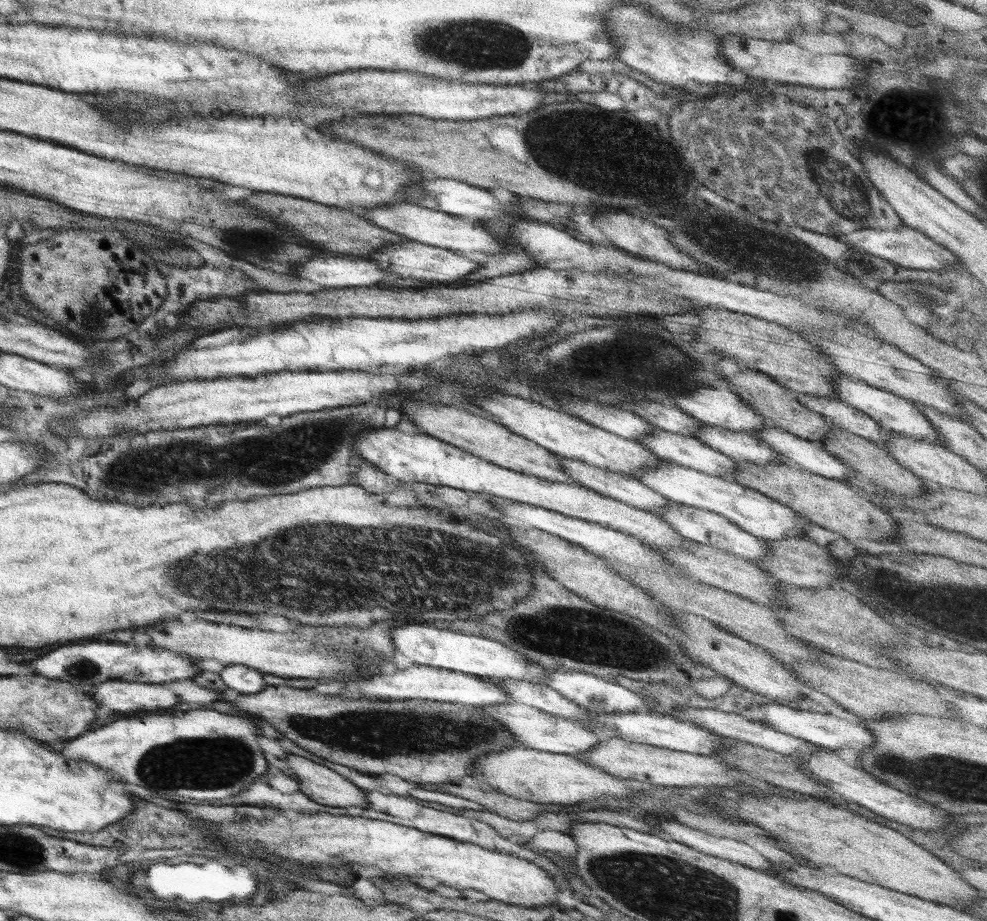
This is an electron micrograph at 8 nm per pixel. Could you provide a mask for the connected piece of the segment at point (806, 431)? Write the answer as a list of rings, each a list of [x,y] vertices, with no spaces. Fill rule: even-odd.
[[[750,370],[748,372],[739,372],[732,377],[724,376],[724,379],[732,383],[732,385],[740,387],[740,389],[736,391],[736,394],[739,394],[747,403],[747,406],[752,407],[757,414],[764,416],[765,420],[767,420],[772,427],[791,432],[796,436],[808,439],[809,441],[815,441],[816,443],[822,440],[822,438],[828,438],[828,432],[831,431],[831,428],[836,428],[831,420],[803,406],[801,402],[798,401],[797,394],[794,391],[777,384],[776,381],[774,381],[770,375],[766,375],[766,373],[758,370]]]

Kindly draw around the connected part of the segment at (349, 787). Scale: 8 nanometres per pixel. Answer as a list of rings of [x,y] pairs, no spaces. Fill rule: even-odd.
[[[290,754],[284,759],[296,773],[299,791],[326,806],[367,806],[366,793],[343,773],[336,773],[319,763]]]

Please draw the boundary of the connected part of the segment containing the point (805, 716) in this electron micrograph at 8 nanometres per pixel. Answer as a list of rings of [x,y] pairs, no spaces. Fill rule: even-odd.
[[[766,704],[766,706],[756,706],[764,714],[764,718],[760,722],[768,725],[780,732],[802,738],[808,742],[818,744],[821,747],[839,750],[843,747],[862,750],[874,744],[874,735],[870,733],[870,729],[866,727],[864,719],[853,715],[851,719],[840,719],[828,712],[820,714],[819,712],[792,710],[789,706],[778,704]]]

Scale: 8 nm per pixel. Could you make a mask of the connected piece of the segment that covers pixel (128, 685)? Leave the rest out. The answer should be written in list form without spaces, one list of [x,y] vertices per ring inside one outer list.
[[[106,681],[88,691],[104,710],[130,712],[150,708],[172,708],[178,704],[178,695],[167,683]]]

